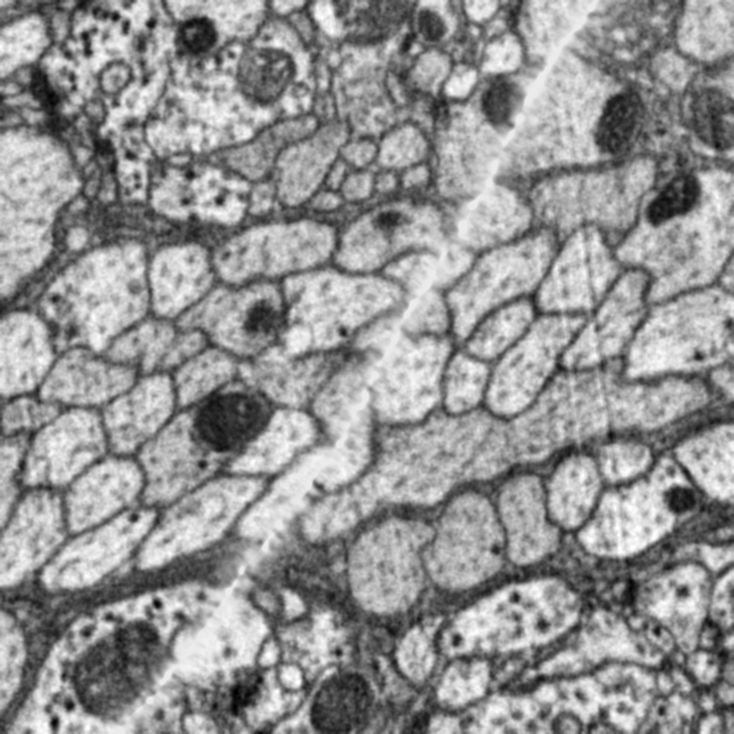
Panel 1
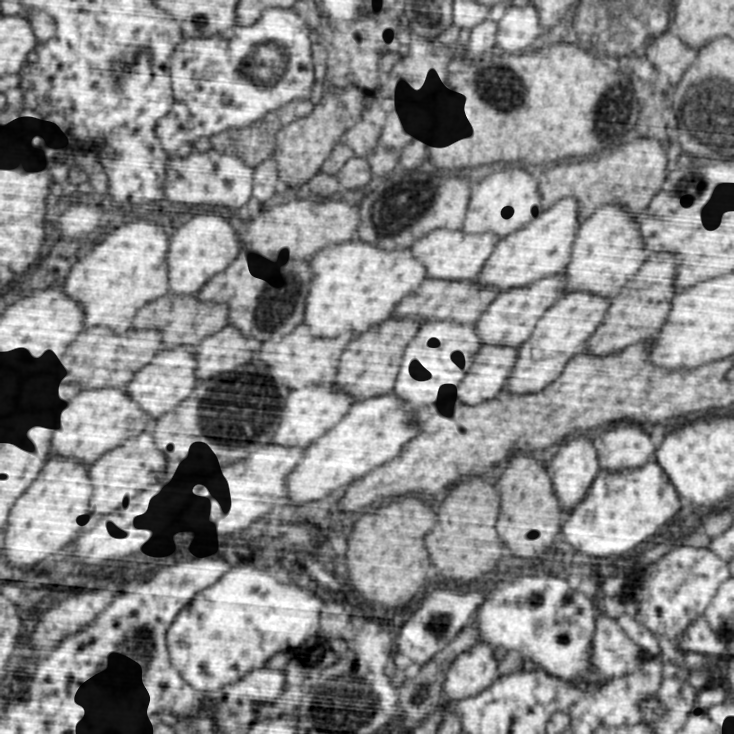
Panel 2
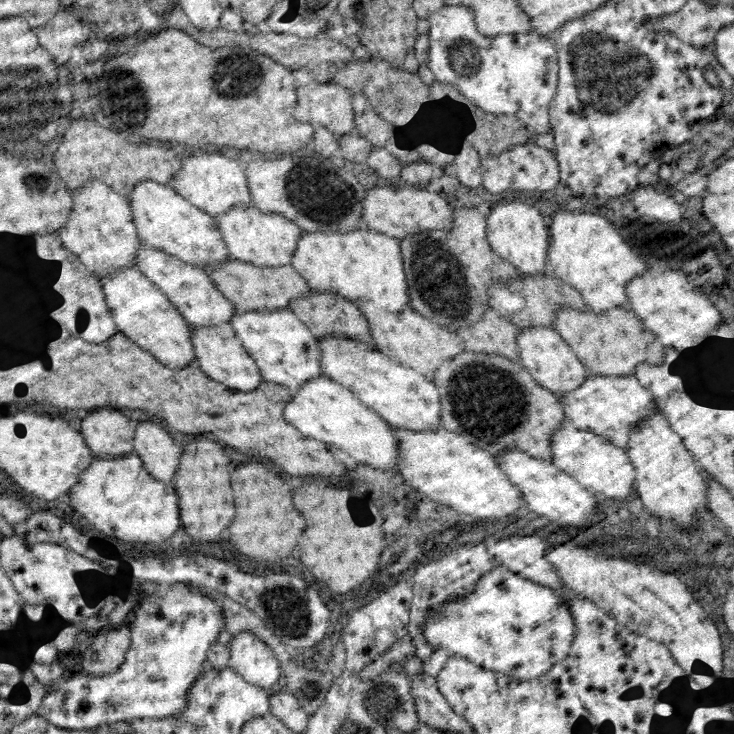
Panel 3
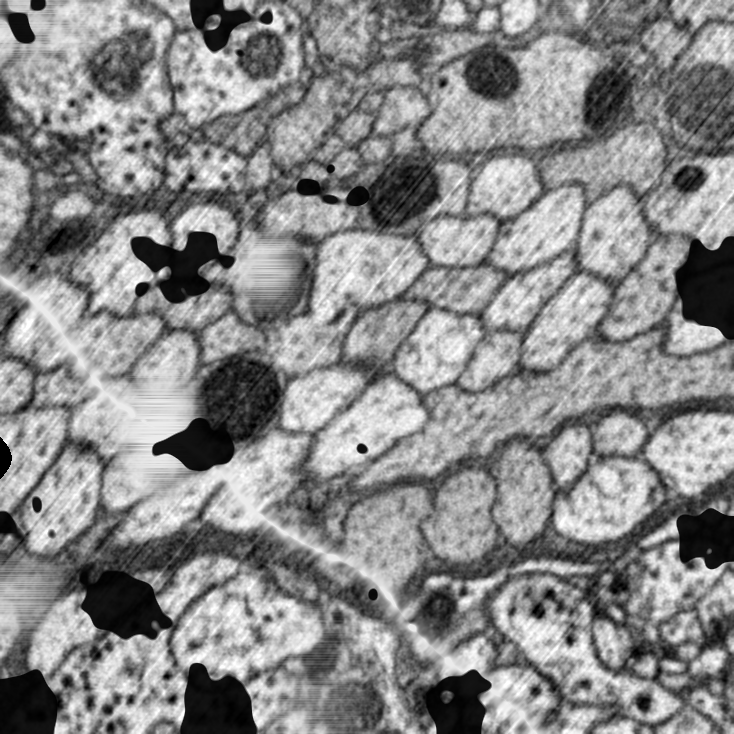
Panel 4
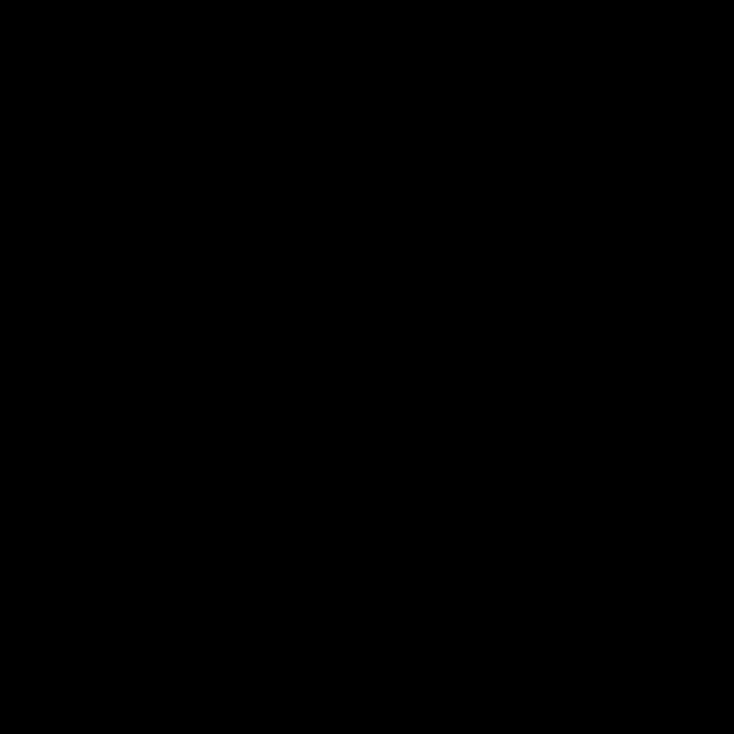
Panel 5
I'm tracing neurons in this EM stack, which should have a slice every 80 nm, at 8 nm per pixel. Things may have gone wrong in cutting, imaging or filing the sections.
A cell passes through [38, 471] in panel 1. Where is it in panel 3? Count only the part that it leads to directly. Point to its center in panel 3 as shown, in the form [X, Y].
[607, 405]

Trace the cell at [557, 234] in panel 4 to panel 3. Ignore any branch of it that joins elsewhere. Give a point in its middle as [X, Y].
[160, 218]

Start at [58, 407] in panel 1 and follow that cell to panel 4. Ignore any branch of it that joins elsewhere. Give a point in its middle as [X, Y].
[56, 387]

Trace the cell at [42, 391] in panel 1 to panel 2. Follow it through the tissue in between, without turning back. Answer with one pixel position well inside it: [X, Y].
[100, 358]

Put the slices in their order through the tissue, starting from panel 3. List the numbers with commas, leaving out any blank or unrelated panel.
3, 4, 2, 1

